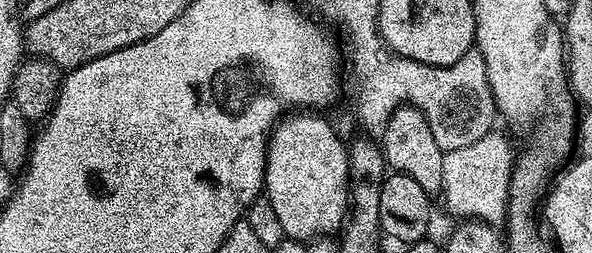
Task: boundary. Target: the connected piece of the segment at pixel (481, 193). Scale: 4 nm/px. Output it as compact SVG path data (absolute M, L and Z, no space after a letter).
M493 128L480 140L469 144L466 148L457 148L453 151L444 152L444 188L443 198L448 200L448 206L464 220L484 222L487 226L503 227L508 212L508 189L512 179L512 167L514 165L514 150L508 143L504 134L499 134L499 129Z

